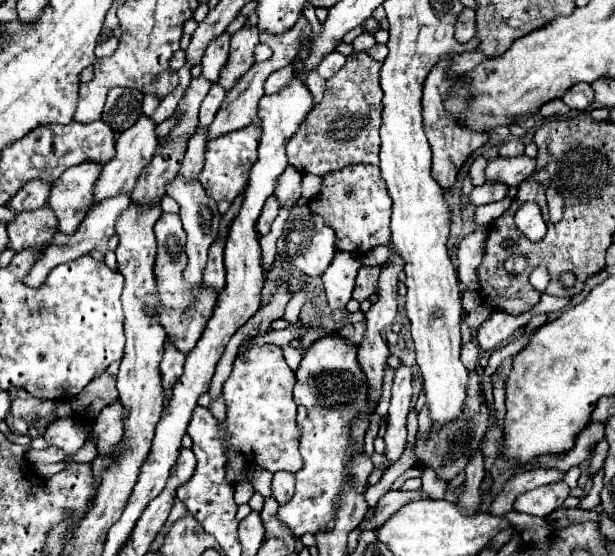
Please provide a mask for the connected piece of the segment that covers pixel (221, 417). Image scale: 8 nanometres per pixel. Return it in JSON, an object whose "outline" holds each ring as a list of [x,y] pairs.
{"outline":[[[221,393],[215,401],[211,401],[209,409],[211,409],[213,417],[215,417],[219,423],[221,423],[221,421],[225,421],[225,401],[223,401],[223,393]]]}

